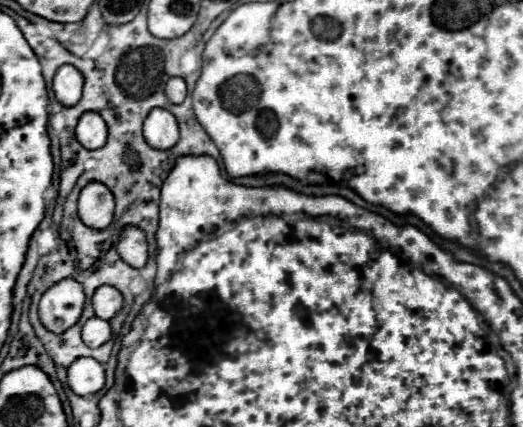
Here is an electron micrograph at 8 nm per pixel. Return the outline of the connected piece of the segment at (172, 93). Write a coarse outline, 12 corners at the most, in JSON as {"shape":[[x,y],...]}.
{"shape":[[172,77],[164,93],[170,103],[182,103],[186,83],[182,77]]}

